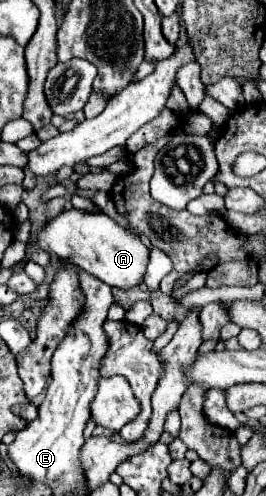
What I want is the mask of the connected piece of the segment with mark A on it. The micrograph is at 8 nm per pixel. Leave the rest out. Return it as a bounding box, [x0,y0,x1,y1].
[29,208,149,288]

